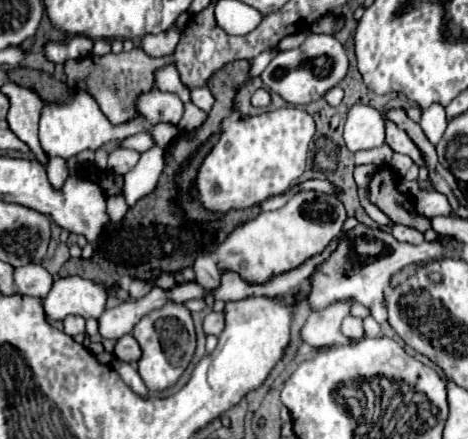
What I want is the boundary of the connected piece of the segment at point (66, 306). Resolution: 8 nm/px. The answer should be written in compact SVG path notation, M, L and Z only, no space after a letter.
M83 277L57 279L51 293L43 299L45 315L49 319L65 319L67 315L97 319L105 309L109 293L117 287L121 285L117 283L115 287L107 287Z

